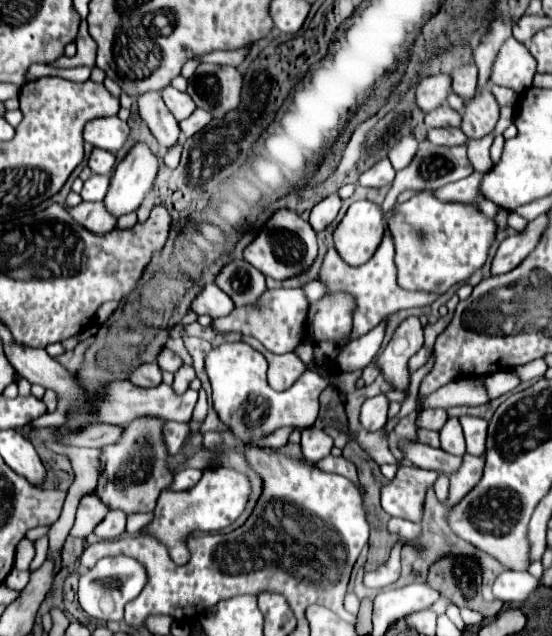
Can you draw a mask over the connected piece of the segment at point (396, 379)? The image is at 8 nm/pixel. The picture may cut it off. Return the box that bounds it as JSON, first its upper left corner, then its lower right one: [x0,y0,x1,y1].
[376,315,424,393]

